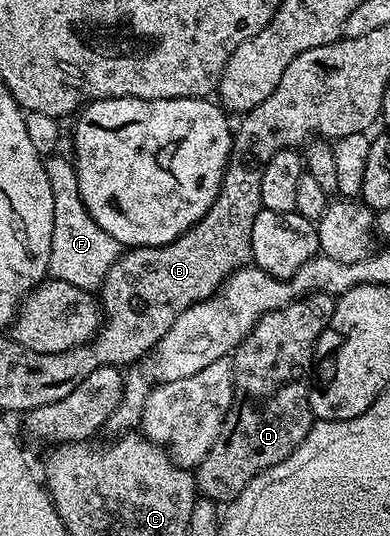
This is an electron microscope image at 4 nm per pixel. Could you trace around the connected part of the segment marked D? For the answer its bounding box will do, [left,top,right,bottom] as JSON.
[193,300,327,504]

